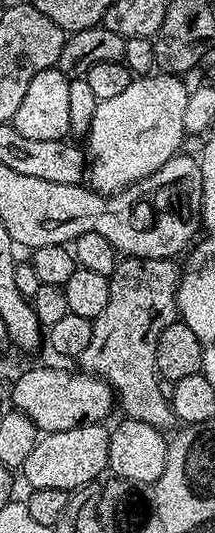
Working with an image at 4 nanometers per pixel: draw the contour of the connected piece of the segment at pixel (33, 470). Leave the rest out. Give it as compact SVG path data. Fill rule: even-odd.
M102 423L82 424L81 426L73 426L73 430L61 430L60 432L49 432L40 435L39 441L33 446L33 451L29 454L29 458L25 458L21 475L27 479L28 489L34 490L65 490L72 493L76 488L85 486L86 484L96 483L102 472L108 471L107 463L109 462L109 438L110 431Z

